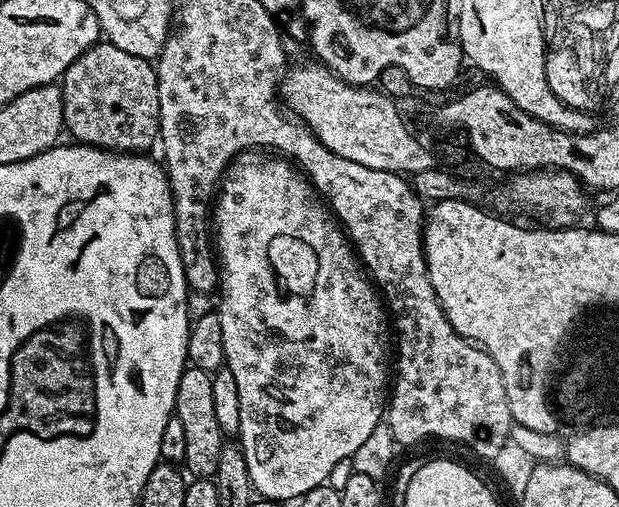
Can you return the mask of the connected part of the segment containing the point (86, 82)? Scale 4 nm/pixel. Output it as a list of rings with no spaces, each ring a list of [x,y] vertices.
[[[98,41],[60,78],[65,130],[75,142],[109,151],[142,153],[159,138],[160,102],[155,66],[107,41]]]

